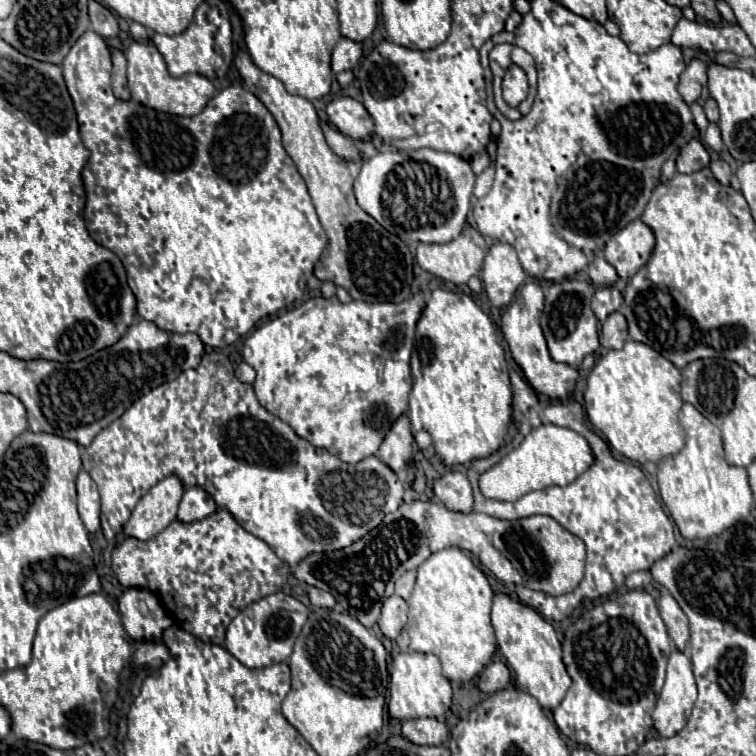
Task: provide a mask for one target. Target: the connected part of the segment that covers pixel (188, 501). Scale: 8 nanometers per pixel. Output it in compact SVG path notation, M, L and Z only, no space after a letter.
M191 486L185 490L185 494L181 498L177 520L181 520L181 522L203 520L209 514L213 514L215 510L217 510L215 500L201 486Z

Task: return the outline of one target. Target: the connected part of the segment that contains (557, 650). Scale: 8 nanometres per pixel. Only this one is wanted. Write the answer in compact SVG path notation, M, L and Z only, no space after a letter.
M497 592L493 594L491 604L491 626L499 644L501 654L505 656L509 668L515 672L517 682L529 690L533 698L539 700L543 708L553 710L563 700L563 694L571 686L571 678L561 660L561 644L553 626L541 618L531 606L513 600L511 596Z

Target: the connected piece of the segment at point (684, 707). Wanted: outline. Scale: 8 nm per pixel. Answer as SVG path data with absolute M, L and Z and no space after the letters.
M675 648L669 654L665 684L653 710L653 720L659 736L669 738L685 726L695 704L695 698L697 686L693 678L691 658Z

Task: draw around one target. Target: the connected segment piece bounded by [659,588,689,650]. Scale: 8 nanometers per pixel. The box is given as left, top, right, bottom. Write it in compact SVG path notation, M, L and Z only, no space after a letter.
M661 588L661 598L659 598L659 614L667 626L667 632L671 636L671 640L675 642L675 646L679 650L685 650L687 642L689 642L689 622L687 616L683 614L683 610L679 608L679 604L675 602L675 598Z

